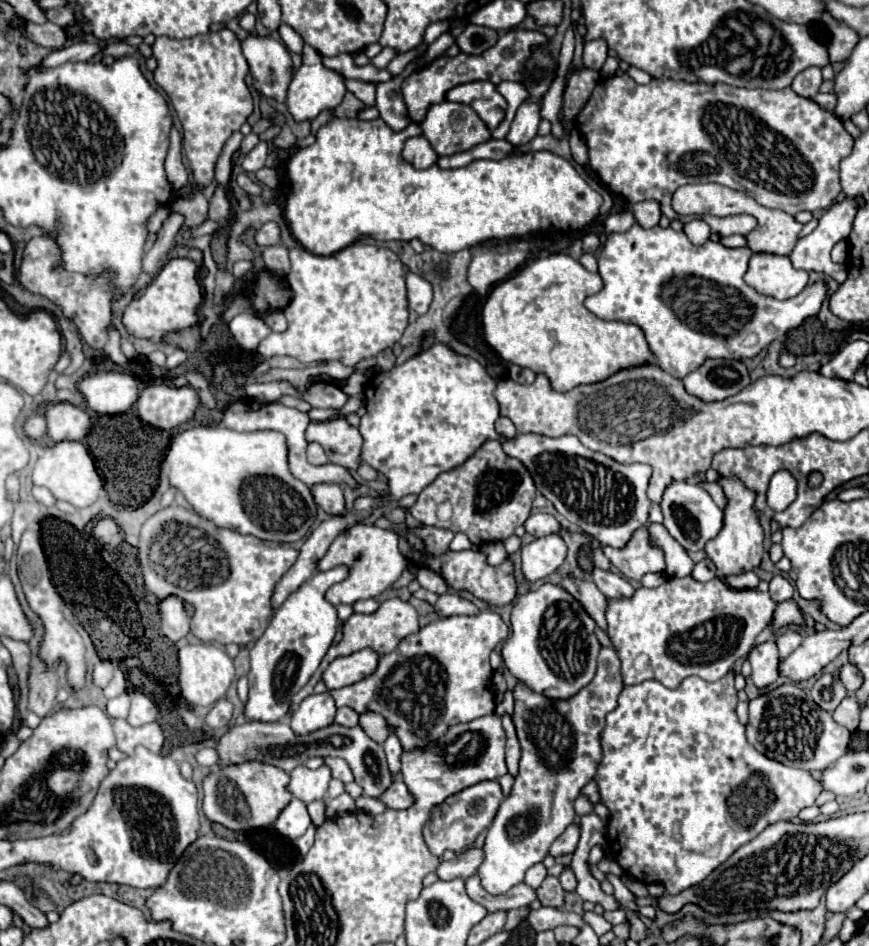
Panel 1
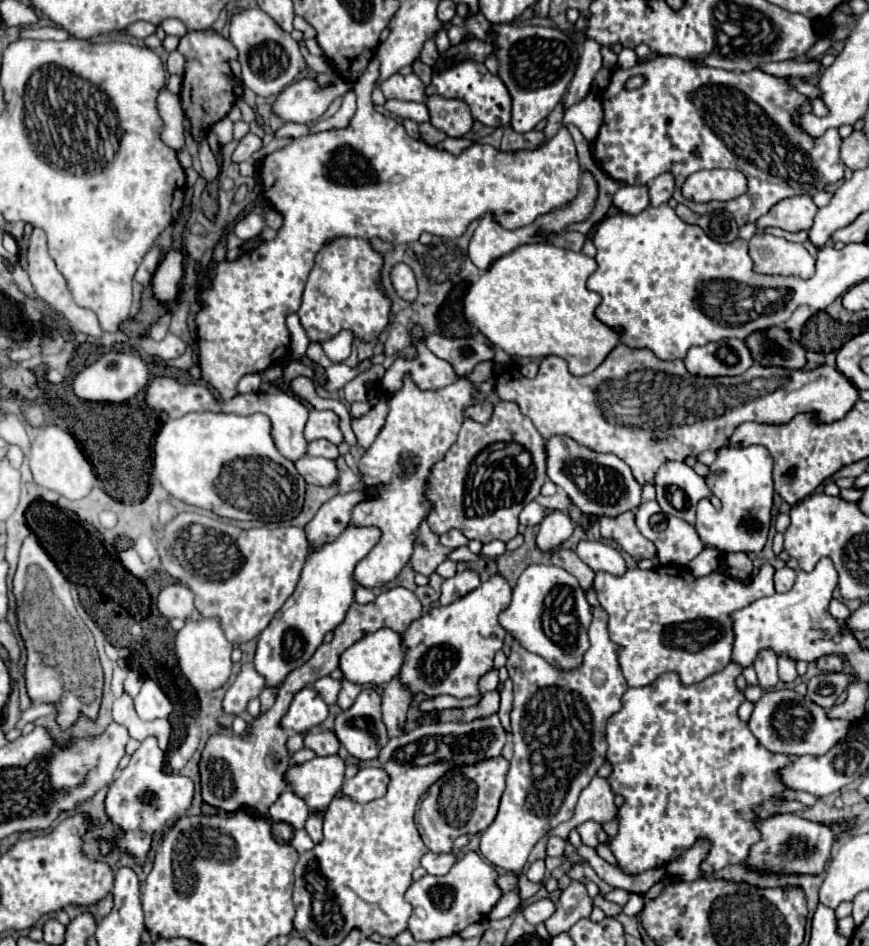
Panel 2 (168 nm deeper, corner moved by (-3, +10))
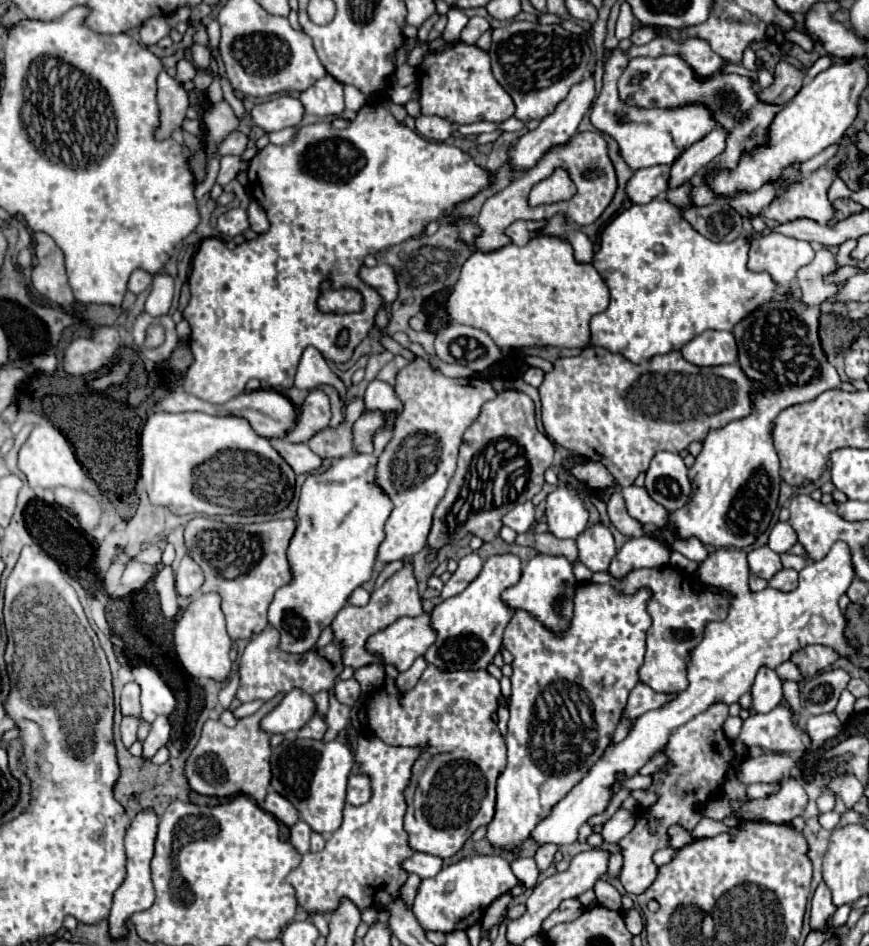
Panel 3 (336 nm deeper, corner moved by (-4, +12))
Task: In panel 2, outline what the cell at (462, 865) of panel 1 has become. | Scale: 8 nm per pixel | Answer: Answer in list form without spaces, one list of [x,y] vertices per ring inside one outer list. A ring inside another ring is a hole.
[[[451,850],[451,852],[445,852],[445,854],[427,852],[427,854],[423,856],[421,866],[423,866],[429,874],[443,876],[443,874],[447,874],[447,872],[453,868],[455,862],[457,862],[457,850]]]

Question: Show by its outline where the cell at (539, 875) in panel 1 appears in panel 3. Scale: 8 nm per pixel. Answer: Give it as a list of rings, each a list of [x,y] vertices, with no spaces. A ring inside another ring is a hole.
[[[522,856],[514,858],[512,870],[524,888],[532,888],[538,880],[538,868],[536,868],[536,862],[532,858],[522,858]]]

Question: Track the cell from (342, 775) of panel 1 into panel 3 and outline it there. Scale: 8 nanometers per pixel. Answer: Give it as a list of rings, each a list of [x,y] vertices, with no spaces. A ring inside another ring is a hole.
[[[312,716],[300,730],[298,736],[300,738],[314,738],[314,740],[322,740],[326,732],[326,722],[322,716]]]

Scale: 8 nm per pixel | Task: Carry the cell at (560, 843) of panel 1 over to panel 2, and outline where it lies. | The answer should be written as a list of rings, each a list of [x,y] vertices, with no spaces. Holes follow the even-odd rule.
[[[551,836],[549,844],[547,844],[547,856],[561,856],[565,850],[565,840],[559,836]]]

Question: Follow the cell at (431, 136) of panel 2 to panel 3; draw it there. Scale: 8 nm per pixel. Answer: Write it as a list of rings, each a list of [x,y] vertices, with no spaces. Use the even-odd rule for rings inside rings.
[[[418,116],[416,118],[416,132],[428,140],[444,142],[452,136],[452,124],[440,116]]]

